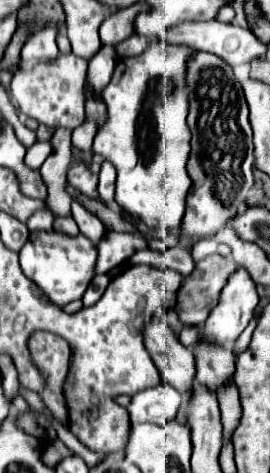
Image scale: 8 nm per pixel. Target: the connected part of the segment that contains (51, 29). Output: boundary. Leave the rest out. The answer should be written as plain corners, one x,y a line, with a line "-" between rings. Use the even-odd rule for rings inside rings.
47,24
39,32
35,32
21,50
21,60
53,60
58,56
58,47
55,44
55,36
59,33
59,27

